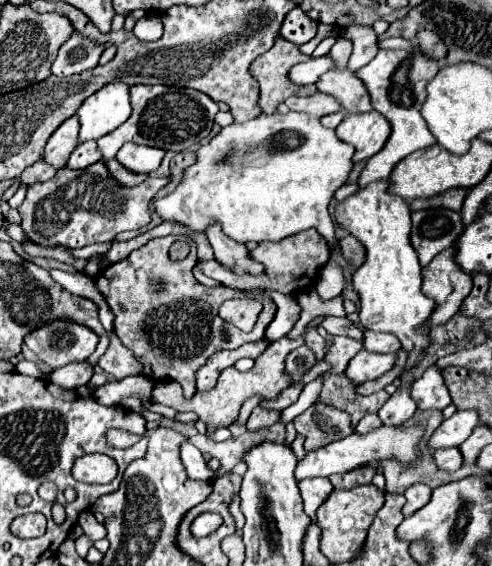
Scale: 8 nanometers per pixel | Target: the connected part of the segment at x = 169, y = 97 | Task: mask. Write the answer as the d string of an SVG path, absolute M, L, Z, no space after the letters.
M143 84L131 86L131 108L133 112L127 122L123 122L115 132L97 140L103 160L115 158L117 150L125 142L135 142L135 144L145 144L175 152L189 150L209 136L213 118L219 112L219 106L199 90L177 88L177 86L143 86Z

